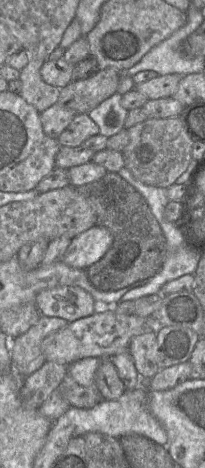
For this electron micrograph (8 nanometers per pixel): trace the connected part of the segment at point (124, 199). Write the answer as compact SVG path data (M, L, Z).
M110 171L94 182L73 187L90 203L95 214L96 225L106 227L113 236L112 245L104 256L86 269L90 283L101 292L114 292L156 275L161 270L166 257L166 240L160 224L142 194L118 173Z

